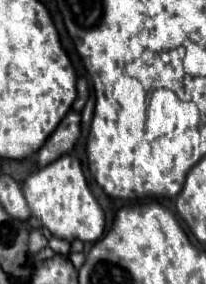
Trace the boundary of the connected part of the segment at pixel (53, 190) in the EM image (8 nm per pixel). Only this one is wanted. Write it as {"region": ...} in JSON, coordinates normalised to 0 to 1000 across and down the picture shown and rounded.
{"region":[[[306,546],[277,567],[160,602],[112,644],[112,687],[141,715],[150,757],[199,771],[209,792],[286,842],[354,849],[393,842],[413,856],[461,856],[500,835],[510,757],[471,701],[422,658],[393,574],[354,546]]]}

